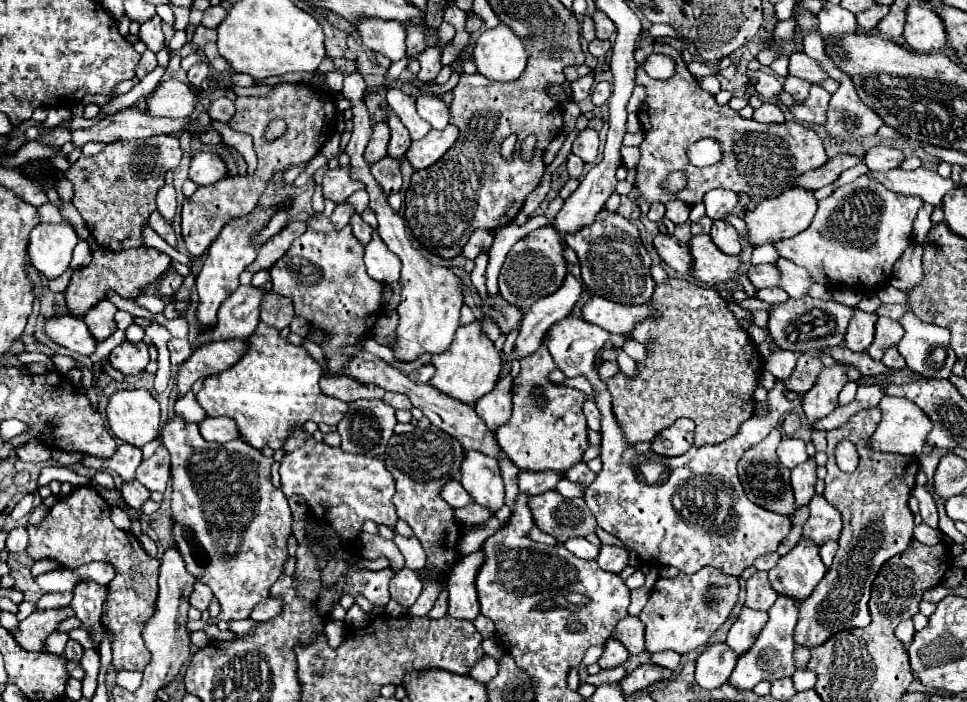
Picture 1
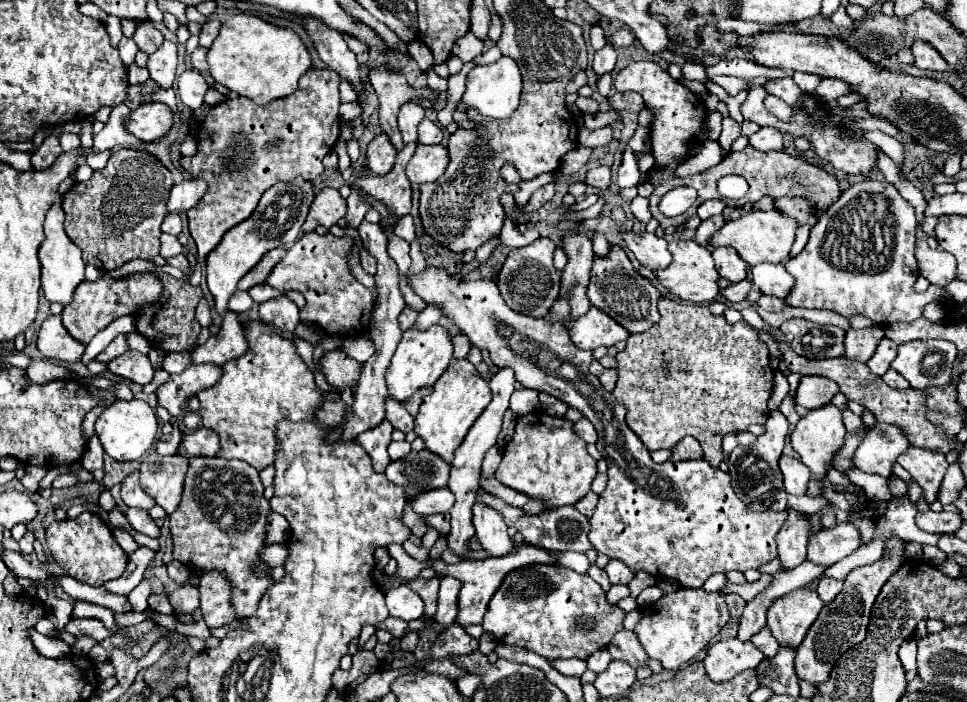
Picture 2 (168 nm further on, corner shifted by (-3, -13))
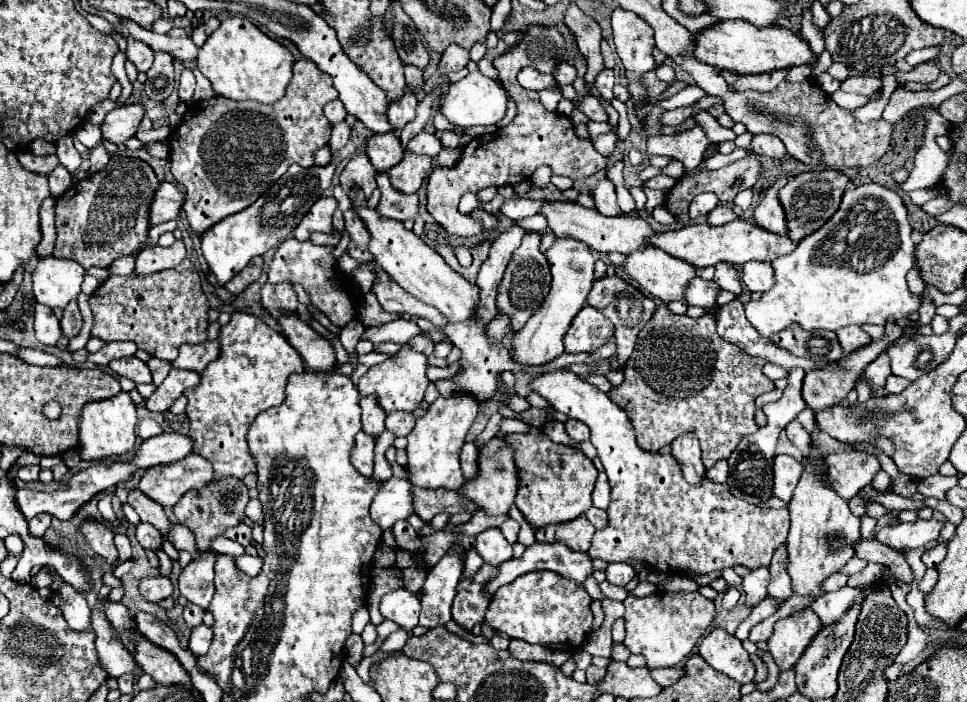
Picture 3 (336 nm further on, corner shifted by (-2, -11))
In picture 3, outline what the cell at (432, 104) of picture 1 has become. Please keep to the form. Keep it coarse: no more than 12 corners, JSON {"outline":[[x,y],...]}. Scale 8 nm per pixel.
{"outline":[[430,132],[416,134],[406,152],[438,156],[440,140]]}

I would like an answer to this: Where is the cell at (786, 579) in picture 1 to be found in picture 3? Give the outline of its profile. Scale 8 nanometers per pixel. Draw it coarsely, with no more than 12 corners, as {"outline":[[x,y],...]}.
{"outline":[[812,610],[796,622],[774,624],[768,640],[780,670],[796,666],[798,658],[820,632]]}

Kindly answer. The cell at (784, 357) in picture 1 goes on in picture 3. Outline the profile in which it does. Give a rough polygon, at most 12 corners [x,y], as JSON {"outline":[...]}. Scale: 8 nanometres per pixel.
{"outline":[[798,420],[786,426],[788,440],[806,456],[810,434]]}

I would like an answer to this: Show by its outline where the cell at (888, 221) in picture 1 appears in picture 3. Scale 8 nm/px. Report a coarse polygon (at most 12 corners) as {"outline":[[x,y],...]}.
{"outline":[[880,184],[772,262],[768,338],[918,312],[908,210]]}

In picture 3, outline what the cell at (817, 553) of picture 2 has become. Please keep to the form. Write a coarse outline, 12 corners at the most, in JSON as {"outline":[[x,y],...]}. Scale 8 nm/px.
{"outline":[[860,540],[856,556],[882,564],[900,582],[912,584],[914,572],[904,554],[876,540]]}

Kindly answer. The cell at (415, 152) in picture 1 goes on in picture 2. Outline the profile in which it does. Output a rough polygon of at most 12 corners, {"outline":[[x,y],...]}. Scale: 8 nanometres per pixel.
{"outline":[[419,144],[407,164],[415,184],[445,172],[449,152],[441,144]]}

